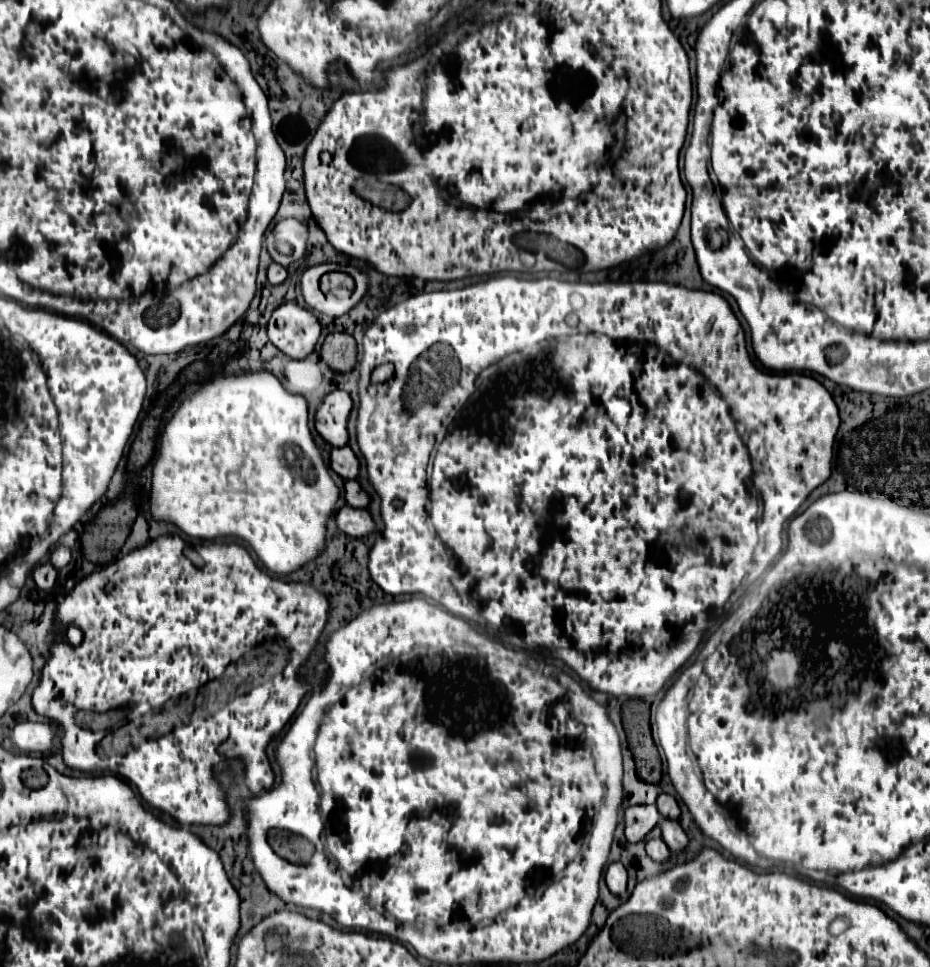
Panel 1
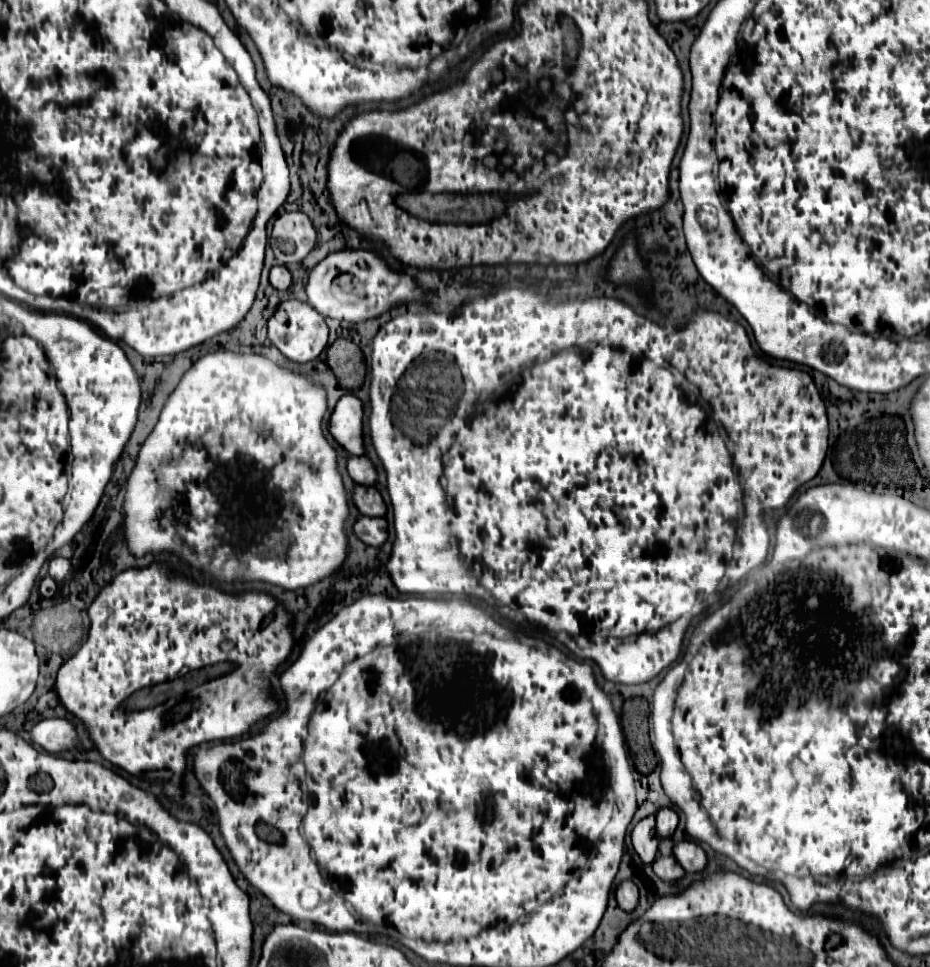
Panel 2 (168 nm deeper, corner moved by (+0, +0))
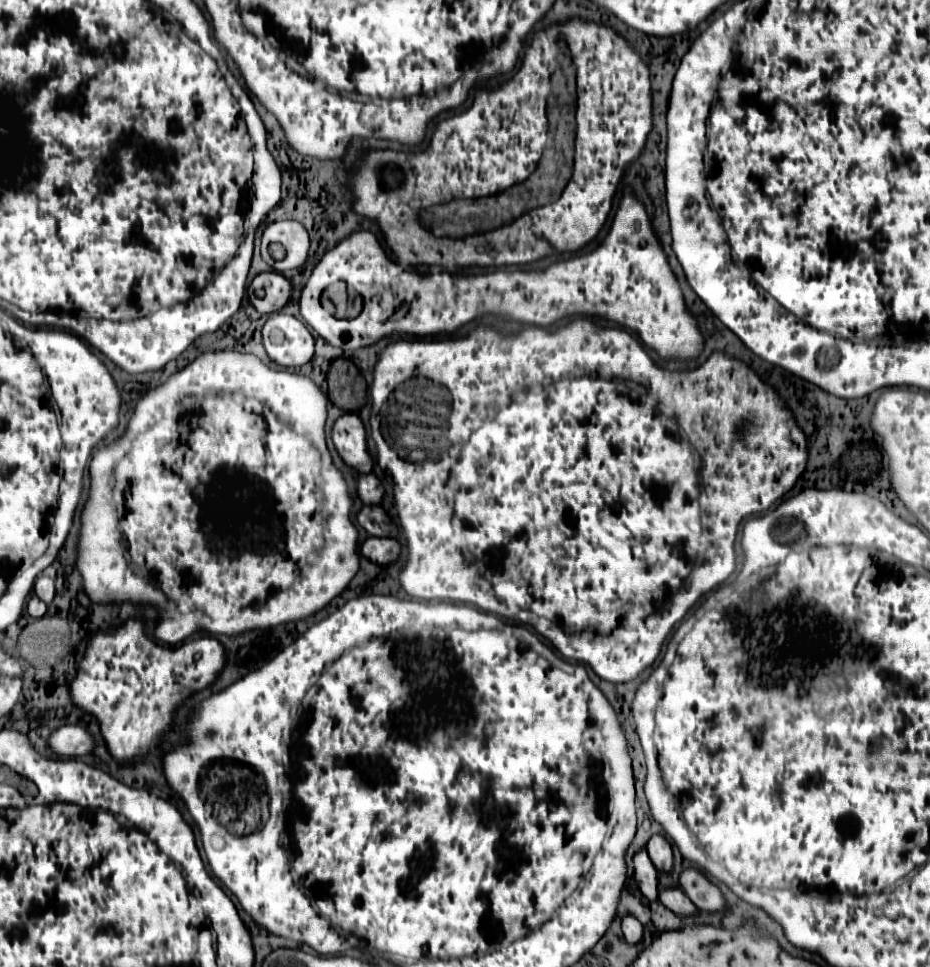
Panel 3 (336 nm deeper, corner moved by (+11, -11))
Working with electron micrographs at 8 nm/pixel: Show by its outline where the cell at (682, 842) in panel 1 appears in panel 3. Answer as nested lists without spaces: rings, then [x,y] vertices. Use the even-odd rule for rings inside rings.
[[[685,869],[679,877],[681,889],[687,893],[687,897],[705,911],[725,911],[725,897],[723,893],[697,869]]]

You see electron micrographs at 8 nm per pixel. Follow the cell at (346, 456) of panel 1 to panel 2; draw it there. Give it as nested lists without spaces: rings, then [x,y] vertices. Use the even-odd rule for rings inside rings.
[[[352,456],[346,462],[346,470],[356,484],[374,484],[376,482],[376,470],[366,456]]]

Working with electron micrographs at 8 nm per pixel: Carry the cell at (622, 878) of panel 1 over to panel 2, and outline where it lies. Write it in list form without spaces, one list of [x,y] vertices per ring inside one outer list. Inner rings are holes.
[[[624,880],[622,884],[618,884],[616,888],[616,900],[618,900],[618,906],[626,912],[632,912],[636,908],[636,902],[638,902],[638,888],[632,880]]]

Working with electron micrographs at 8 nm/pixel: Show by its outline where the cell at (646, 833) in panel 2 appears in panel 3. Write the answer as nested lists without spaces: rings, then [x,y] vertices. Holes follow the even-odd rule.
[[[639,851],[633,859],[635,865],[635,881],[641,889],[641,893],[649,899],[649,901],[657,901],[659,895],[659,881],[657,881],[657,869],[651,863],[651,859],[647,857],[647,851]]]

